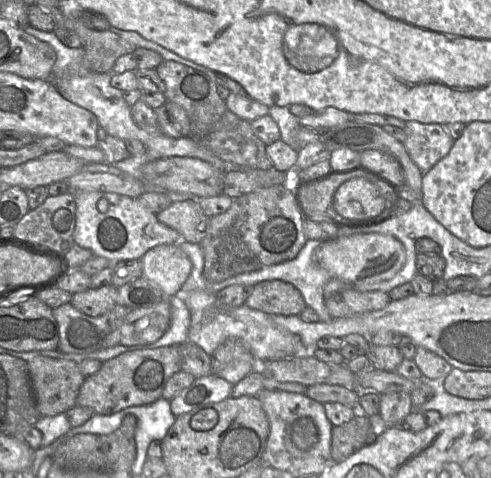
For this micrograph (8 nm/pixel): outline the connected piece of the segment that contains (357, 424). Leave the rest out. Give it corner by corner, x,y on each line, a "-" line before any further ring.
358,412
349,422
333,426
331,457
340,462
367,445
369,431
374,427
368,416

